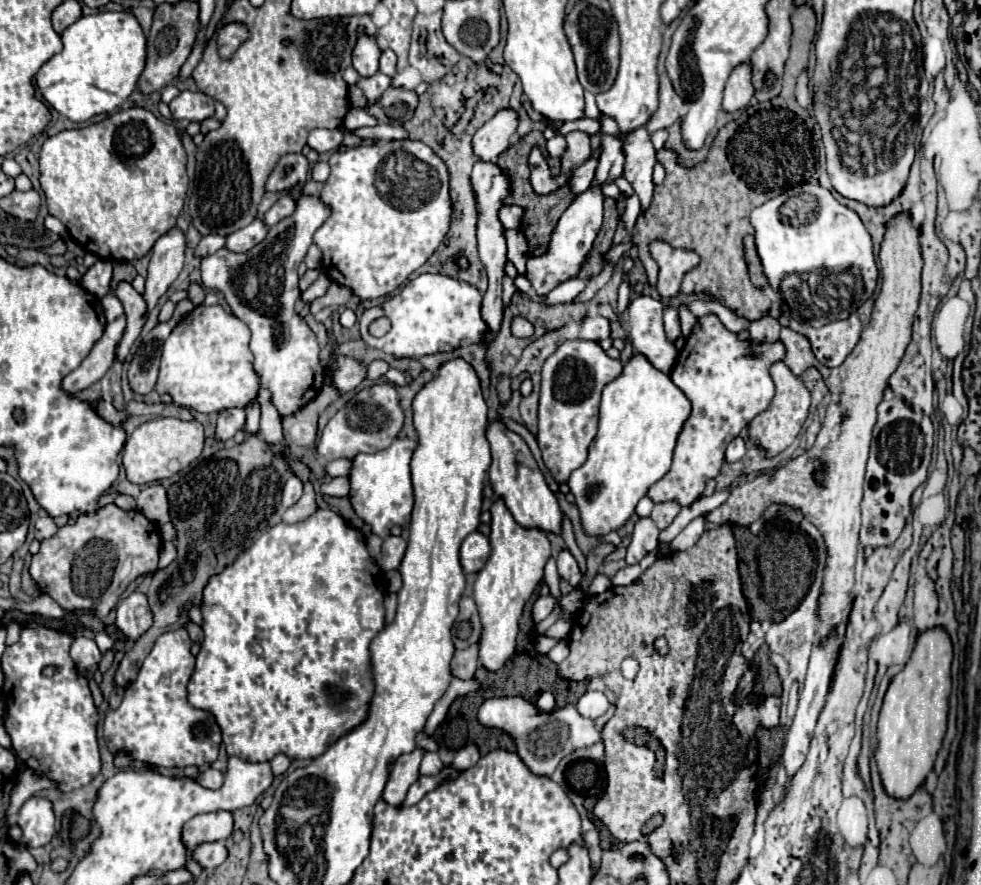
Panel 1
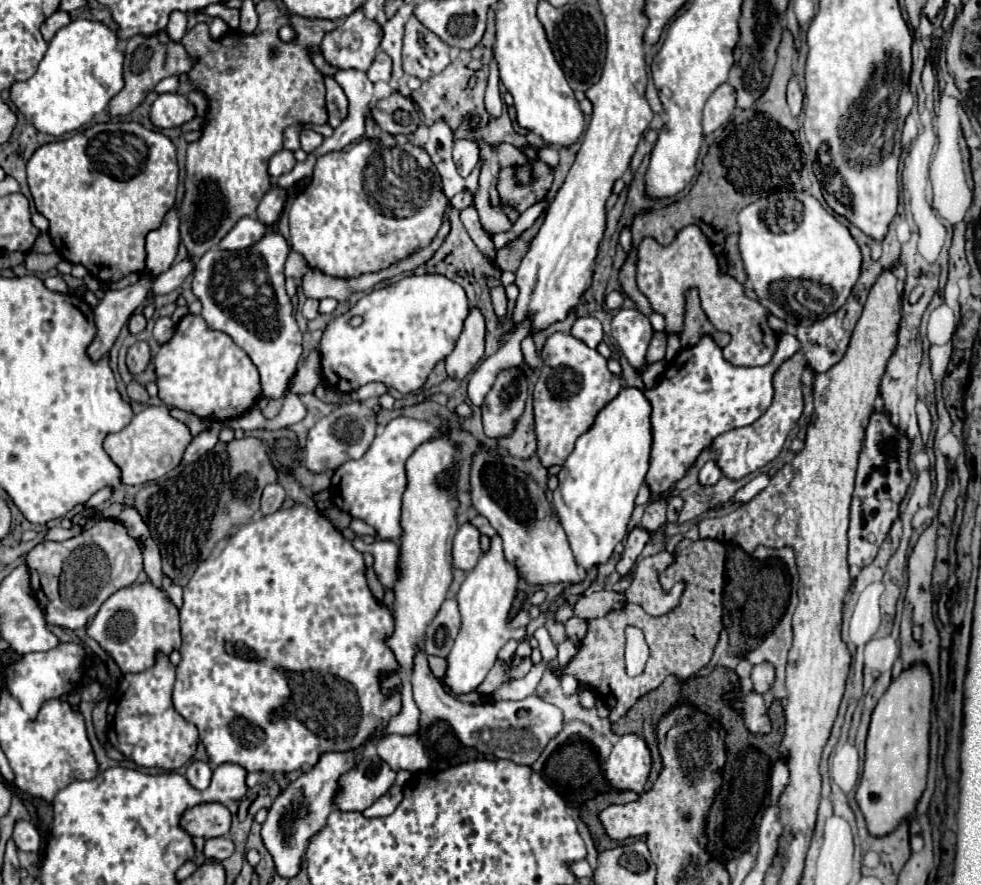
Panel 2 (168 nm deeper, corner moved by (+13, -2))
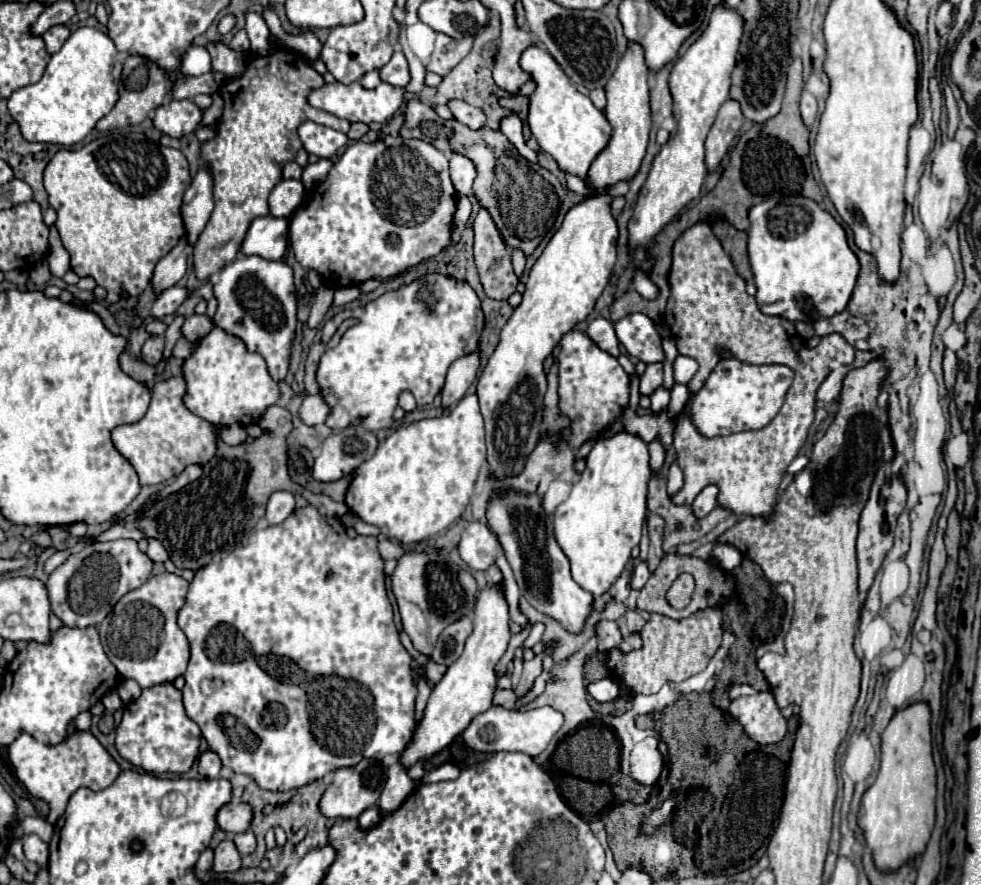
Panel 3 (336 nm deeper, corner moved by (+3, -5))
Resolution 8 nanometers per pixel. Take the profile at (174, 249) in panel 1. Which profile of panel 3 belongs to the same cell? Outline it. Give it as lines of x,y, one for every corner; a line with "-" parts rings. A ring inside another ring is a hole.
201,163
183,199
183,221
191,243
197,241
199,233
209,221
211,211
213,211
213,179
211,179
209,165

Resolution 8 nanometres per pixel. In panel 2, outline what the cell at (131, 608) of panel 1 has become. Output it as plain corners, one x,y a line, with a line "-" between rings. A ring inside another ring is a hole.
149,582
133,584
117,590
103,602
95,620
87,626
87,634
111,654
121,672
143,672
153,666
153,656
157,650
171,654
181,646
179,610
163,590
151,586

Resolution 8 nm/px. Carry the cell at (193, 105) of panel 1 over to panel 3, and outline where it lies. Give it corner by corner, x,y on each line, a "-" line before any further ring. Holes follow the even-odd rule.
169,101
155,111
153,125
169,137
183,137
195,131
201,123
201,109
193,101

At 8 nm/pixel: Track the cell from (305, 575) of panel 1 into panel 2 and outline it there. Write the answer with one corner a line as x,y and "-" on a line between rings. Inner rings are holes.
301,504
301,506
291,506
291,508
287,508
287,510
279,510
279,512
269,514
269,516
265,516
265,518
257,520
257,522
249,522
249,524
241,526
241,530
239,530
239,532
229,540
229,544
225,546
225,550
221,552
221,556
209,558
209,560
205,560
205,562
199,564
199,568
195,570
195,574
191,576
191,580
187,582
187,586
183,588
183,606
181,606
179,614
181,614
181,636
183,636
183,646
181,646
181,662
179,662
179,666
177,666
177,680
175,680
175,686
173,686
173,706
175,706
175,710
177,710
185,720
189,720
189,722
193,722
193,724
197,726
199,736
201,736
201,742
203,742
205,748
207,748
209,760
211,760
215,766
219,766
219,764
223,764
223,762
233,762
233,764
243,766
247,772
257,772
257,770
259,770
259,772
293,772
293,770
299,770
303,764
311,764
311,766
313,766
313,764
319,760
319,756
321,756
323,752
343,752
343,750
351,750
351,748
365,746
373,736
377,736
379,732
385,730
389,718
395,716
395,714
399,712
399,708
401,708
401,696
399,696
399,692
395,692
391,698
385,698
385,696
381,694
381,688
379,688
379,672
383,672
383,670
389,672
389,670
395,670
395,668
397,668
397,662
395,662
393,652
391,652
391,650
385,646
385,642
383,642
383,640
393,632
393,616
391,616
391,612
389,612
385,606
381,606
381,604
373,598
373,594
371,594
371,590
369,590
369,586
367,586
367,580
365,580
365,564
363,564
361,552
355,550
353,542
347,540
347,538
343,538
343,534
341,534
341,532
339,532
319,510
311,510
311,508
303,506
303,504

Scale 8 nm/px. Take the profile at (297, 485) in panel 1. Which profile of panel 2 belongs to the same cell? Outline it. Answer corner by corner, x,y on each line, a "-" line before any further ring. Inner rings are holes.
269,484
265,490
263,490
263,496
261,496
261,512
263,514
273,514
281,508
285,500
285,490
281,484

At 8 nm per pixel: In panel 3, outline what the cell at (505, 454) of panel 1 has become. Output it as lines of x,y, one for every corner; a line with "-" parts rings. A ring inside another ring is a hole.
517,491
497,495
489,501
487,521
491,531
499,537
521,595
537,611
559,621
569,633
583,633
583,625
593,609
593,595
573,581
569,561
553,537
551,519
543,513
541,499
537,495
521,495

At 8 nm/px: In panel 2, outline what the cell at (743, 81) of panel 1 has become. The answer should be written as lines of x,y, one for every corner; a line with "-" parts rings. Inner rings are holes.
721,84
711,98
705,104
705,112
703,112
703,132
709,134
715,128
719,128
723,122
729,120
729,116
735,110
735,98
737,94
733,92
731,84

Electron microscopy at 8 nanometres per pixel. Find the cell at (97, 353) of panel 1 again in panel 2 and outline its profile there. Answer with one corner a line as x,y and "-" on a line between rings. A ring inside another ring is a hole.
139,276
139,282
133,286
127,286
123,290
107,290
105,298
93,308
97,336
87,348
87,356
93,362
109,354
129,316
145,302
151,282
153,280
149,276

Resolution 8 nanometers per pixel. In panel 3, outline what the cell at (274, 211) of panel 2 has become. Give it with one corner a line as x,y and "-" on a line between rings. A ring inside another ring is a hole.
283,179
269,195
269,209
273,217
291,217
303,201
303,183
295,179

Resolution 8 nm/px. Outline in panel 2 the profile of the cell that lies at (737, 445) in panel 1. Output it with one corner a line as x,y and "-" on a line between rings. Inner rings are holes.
709,460
709,462
701,468
701,472
699,472
699,482
701,482
701,484
715,484
719,478
721,478
721,468
717,466
715,460

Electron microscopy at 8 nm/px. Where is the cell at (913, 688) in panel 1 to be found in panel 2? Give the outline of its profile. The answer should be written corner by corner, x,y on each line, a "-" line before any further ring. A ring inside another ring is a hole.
915,662
905,668
897,678
893,678
871,714
865,746
865,766
855,798
873,836
885,836
895,830
899,820
909,818
925,790
929,762
931,698
931,672
925,662

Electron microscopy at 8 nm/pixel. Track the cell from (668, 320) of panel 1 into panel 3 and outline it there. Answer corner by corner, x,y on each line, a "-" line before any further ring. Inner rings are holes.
651,363
647,365
647,371
639,377
639,393
651,397
655,389
659,389
663,383
663,365

